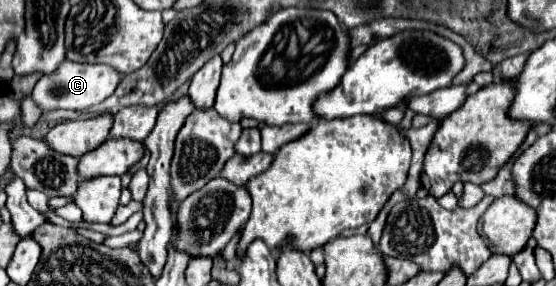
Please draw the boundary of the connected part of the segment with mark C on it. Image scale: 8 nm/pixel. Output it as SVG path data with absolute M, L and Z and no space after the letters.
M64 60L54 72L38 80L38 84L32 90L32 100L38 104L42 112L48 112L48 110L80 112L112 96L118 82L120 82L120 74L114 68L108 68L106 64L76 64L76 62Z

